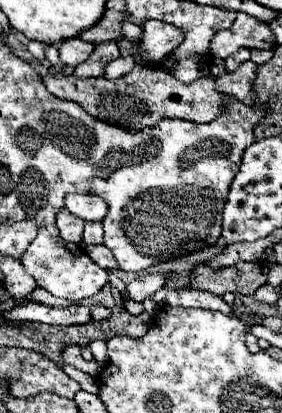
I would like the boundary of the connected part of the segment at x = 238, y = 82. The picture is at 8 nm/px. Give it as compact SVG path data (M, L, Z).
M247 60L243 66L239 66L235 72L227 72L219 76L217 80L197 80L193 84L181 84L177 82L169 72L161 72L161 68L149 68L137 64L131 74L125 74L117 80L107 80L107 78L75 78L65 76L65 74L53 74L49 72L43 82L47 90L59 98L73 100L81 104L91 116L119 124L123 128L131 130L143 130L147 126L153 126L159 118L169 116L169 118L185 118L191 122L211 122L219 112L221 112L221 96L219 94L233 94L241 102L251 104L253 94L251 94L251 84L255 80L255 70L257 64Z

